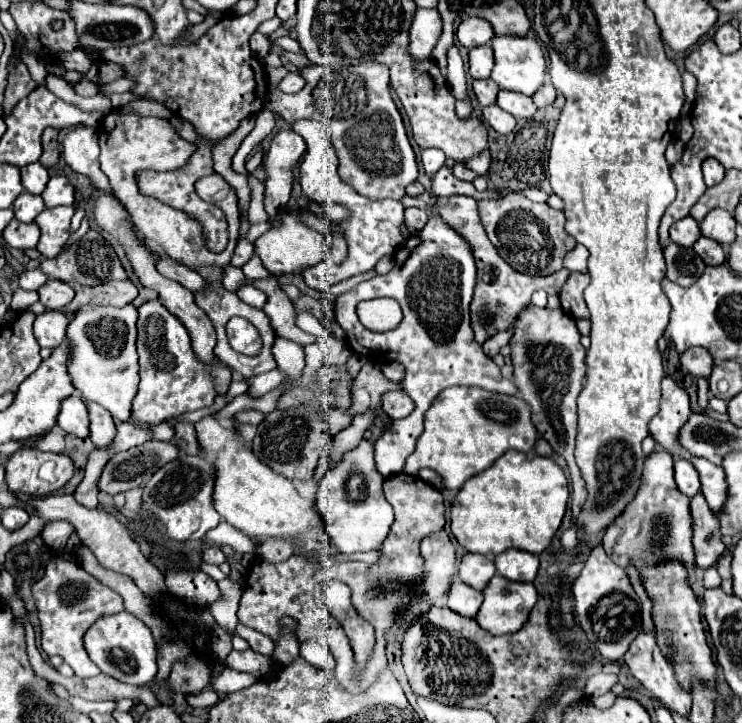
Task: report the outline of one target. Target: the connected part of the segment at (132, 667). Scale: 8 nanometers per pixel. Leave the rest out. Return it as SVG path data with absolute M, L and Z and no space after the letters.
M122 610L114 616L104 616L102 620L96 620L88 632L84 634L84 646L92 662L104 672L114 676L120 682L142 686L150 682L156 674L156 642L150 632L150 628L132 616L130 612Z

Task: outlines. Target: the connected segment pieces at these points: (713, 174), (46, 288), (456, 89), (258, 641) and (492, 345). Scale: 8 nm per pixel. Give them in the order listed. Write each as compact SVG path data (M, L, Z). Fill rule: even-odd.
M706 158L706 160L702 162L702 172L704 172L704 182L706 182L708 186L714 186L714 184L722 182L726 170L724 170L724 166L718 164L714 158Z
M50 278L38 288L38 296L48 310L60 310L70 304L70 300L74 300L74 290L66 282Z
M452 46L448 50L448 86L450 92L456 100L466 100L468 98L468 90L466 90L466 74L464 74L464 64L462 58L458 54L458 48Z
M238 624L238 626L236 626L236 636L244 638L244 640L250 644L250 648L252 648L254 652L258 652L258 654L272 656L272 652L274 652L274 642L272 642L268 636L260 634L258 630L252 630L252 628L248 628L248 626Z
M512 326L510 328L506 328L504 332L498 332L498 334L494 334L490 340L486 340L484 344L482 344L482 348L484 348L484 352L488 354L488 356L496 356L498 352L500 352L500 348L502 346L506 346L508 342L510 342L510 338L512 338Z

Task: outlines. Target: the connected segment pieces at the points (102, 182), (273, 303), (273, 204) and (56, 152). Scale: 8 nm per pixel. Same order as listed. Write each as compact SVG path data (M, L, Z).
M74 128L64 138L64 160L66 164L78 172L84 174L98 192L110 192L114 196L114 190L110 188L106 176L102 174L98 166L98 130L96 128Z
M268 276L268 278L262 278L262 280L256 280L254 282L254 288L262 290L266 294L266 304L264 304L264 312L270 316L270 322L272 322L272 328L278 336L282 338L290 338L290 340L296 340L304 346L316 342L318 338L302 332L296 324L294 324L294 306L290 302L290 298L280 290L278 286L278 280Z
M280 130L270 148L264 152L262 168L266 172L264 178L264 206L268 216L276 216L278 208L286 207L292 192L292 168L306 152L306 142L294 130Z
M46 128L42 134L42 156L40 156L40 164L44 168L50 168L58 162L60 158L60 142L58 142L58 130L54 128Z

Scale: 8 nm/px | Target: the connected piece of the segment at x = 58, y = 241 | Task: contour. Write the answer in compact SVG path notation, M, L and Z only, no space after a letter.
M58 206L58 208L46 208L36 218L36 224L40 226L40 242L36 250L46 258L56 258L68 236L70 236L70 218L74 214L72 206Z

